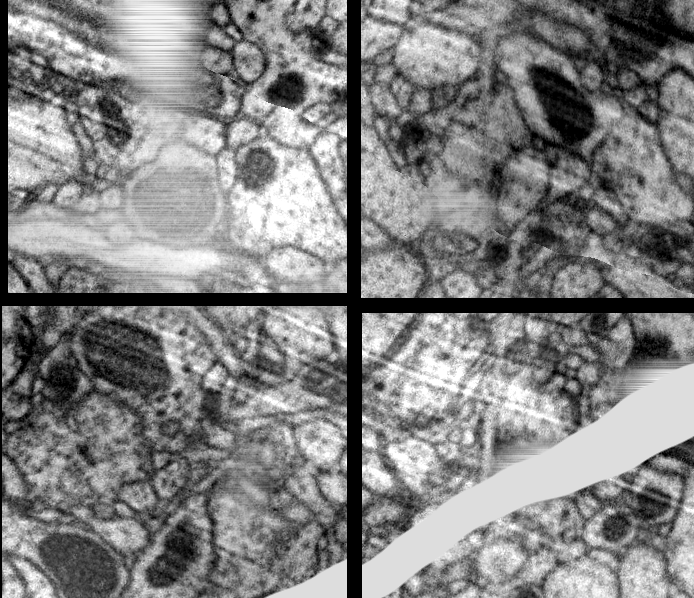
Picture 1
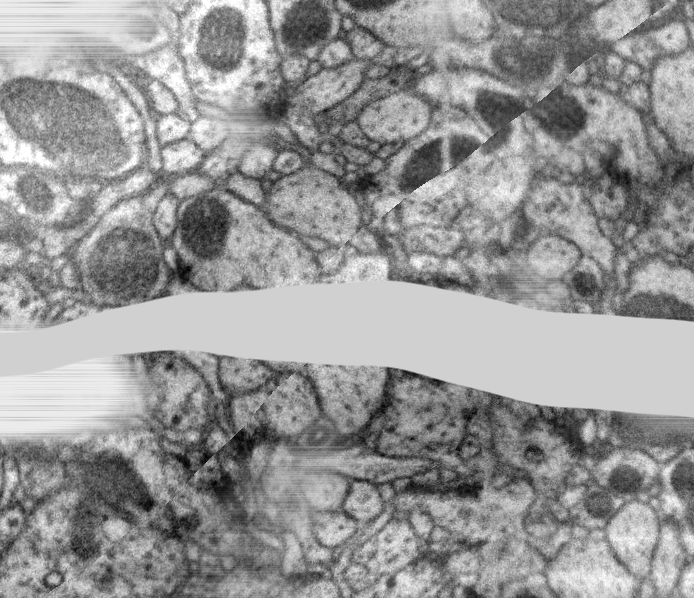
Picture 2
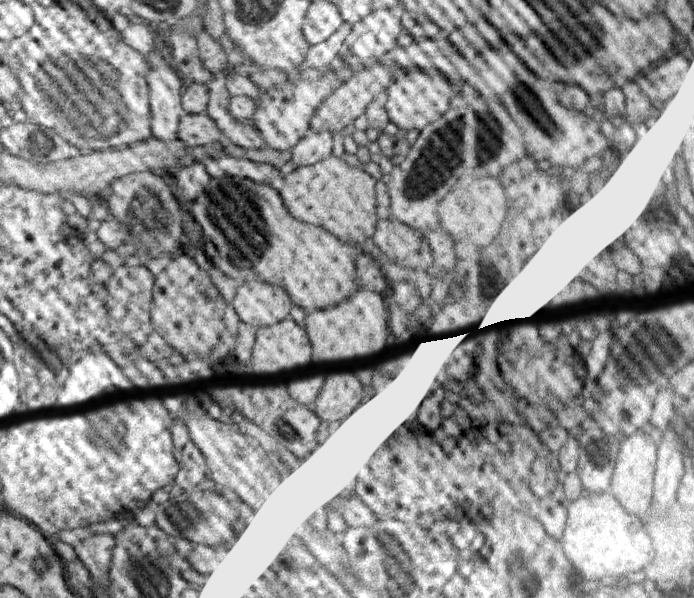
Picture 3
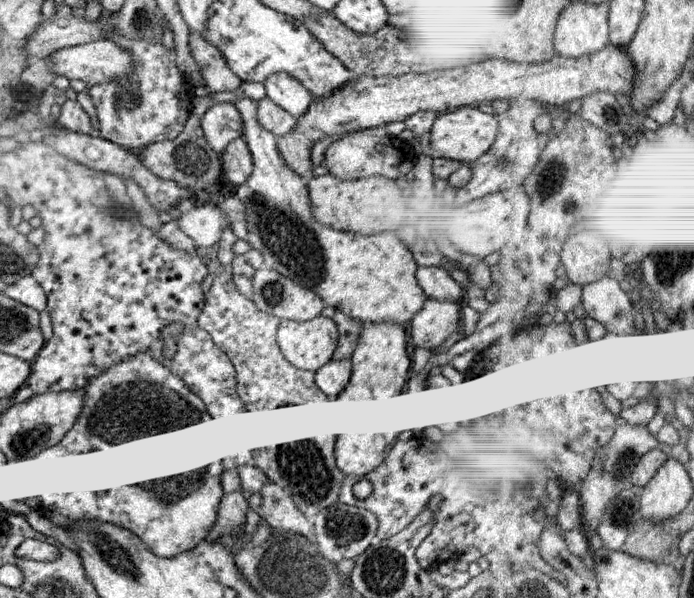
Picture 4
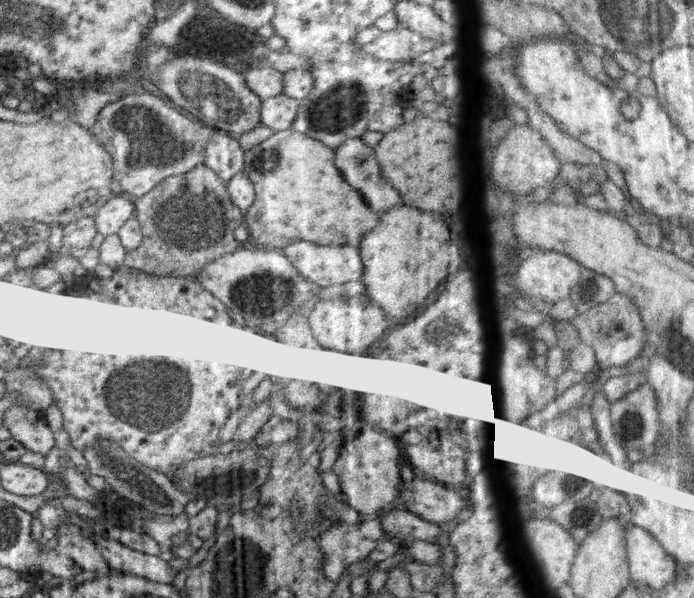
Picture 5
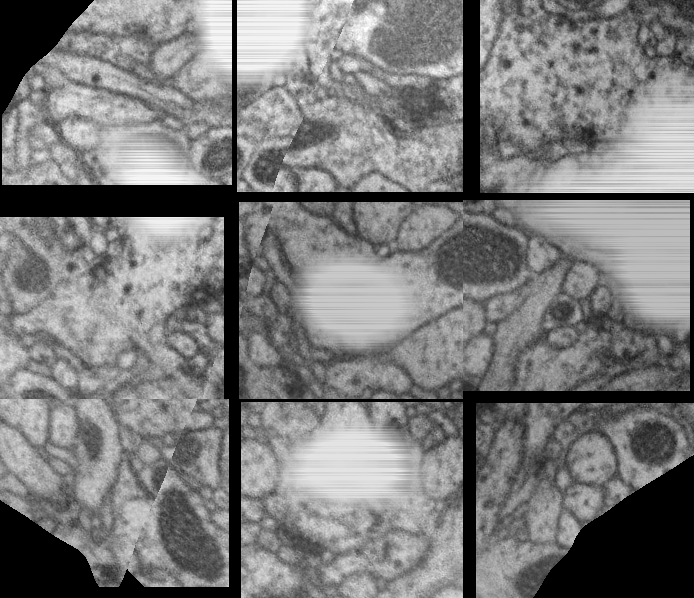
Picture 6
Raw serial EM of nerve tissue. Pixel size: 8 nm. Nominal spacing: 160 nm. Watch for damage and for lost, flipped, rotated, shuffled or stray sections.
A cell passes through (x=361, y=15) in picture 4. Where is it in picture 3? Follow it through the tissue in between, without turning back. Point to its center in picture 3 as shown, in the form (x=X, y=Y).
(x=322, y=20)

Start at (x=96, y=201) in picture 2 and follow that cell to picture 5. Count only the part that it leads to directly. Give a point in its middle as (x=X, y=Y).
(x=224, y=155)

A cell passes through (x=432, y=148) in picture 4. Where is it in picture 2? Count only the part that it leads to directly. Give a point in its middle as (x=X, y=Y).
(x=400, y=116)

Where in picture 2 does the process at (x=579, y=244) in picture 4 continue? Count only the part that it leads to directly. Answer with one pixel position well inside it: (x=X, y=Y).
(x=553, y=257)

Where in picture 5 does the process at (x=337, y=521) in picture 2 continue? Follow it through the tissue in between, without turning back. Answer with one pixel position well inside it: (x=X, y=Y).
(x=401, y=525)

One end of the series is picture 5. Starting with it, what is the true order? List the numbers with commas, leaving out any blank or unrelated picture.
5, 1, 2, 3, 6, 4

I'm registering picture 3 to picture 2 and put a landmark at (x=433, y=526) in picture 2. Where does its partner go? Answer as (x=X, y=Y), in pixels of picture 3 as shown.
(x=445, y=485)

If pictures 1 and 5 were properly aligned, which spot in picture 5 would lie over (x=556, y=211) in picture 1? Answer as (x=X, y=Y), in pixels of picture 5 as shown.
(x=561, y=198)

